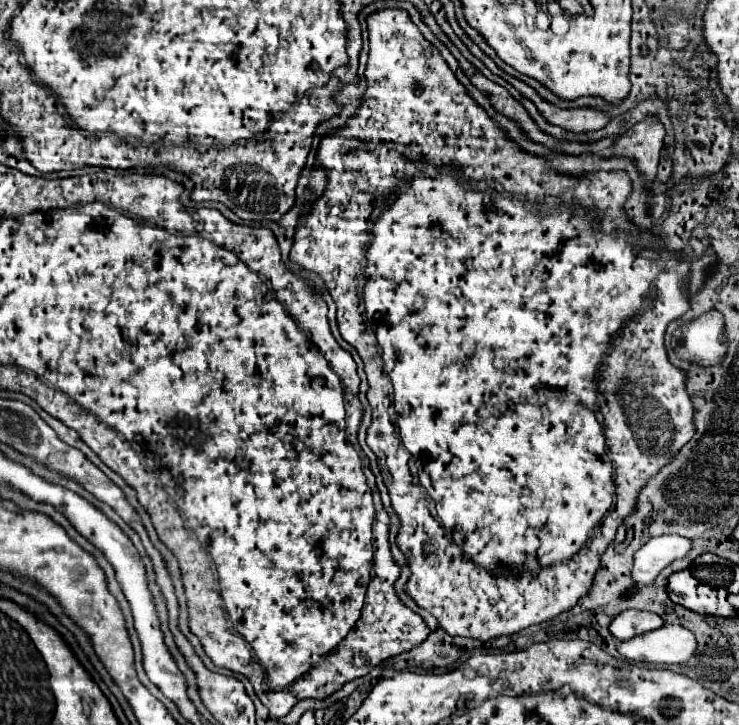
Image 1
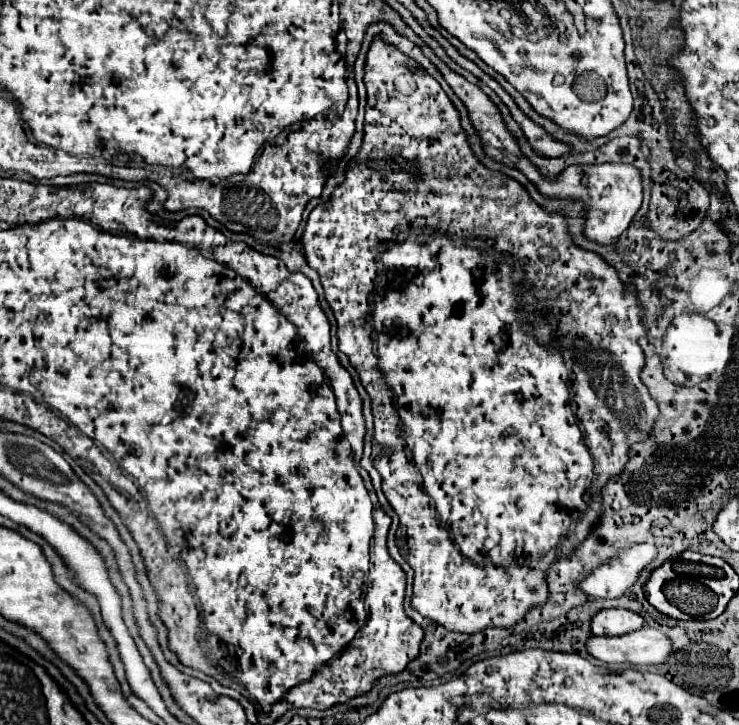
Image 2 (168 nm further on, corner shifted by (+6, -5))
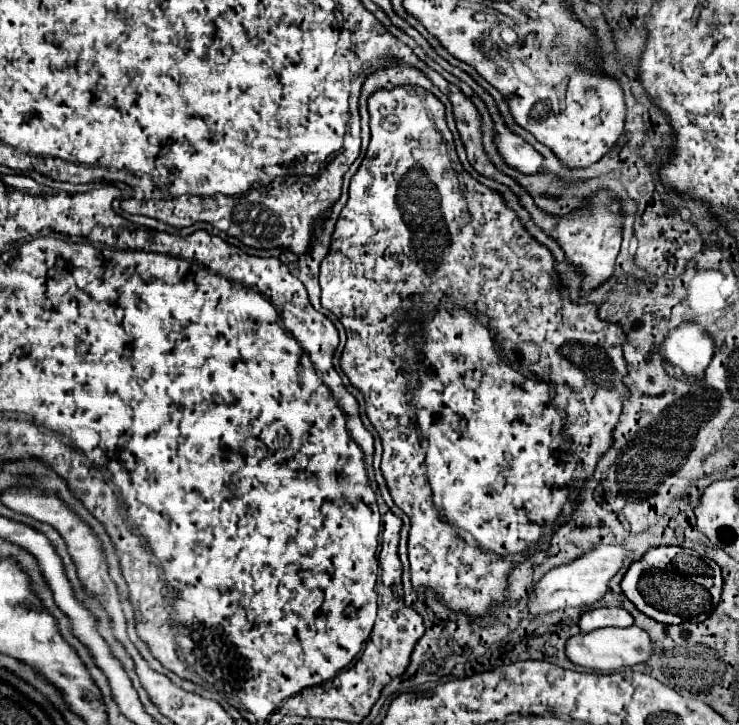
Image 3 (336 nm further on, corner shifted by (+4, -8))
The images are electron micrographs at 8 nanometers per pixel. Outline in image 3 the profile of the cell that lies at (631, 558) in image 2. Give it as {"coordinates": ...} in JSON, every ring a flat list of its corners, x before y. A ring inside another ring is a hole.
{"coordinates":[[599,545,595,549,591,549,589,553,579,555,575,561,559,565,555,569,551,569,549,573,545,573,529,591,531,599,527,603,529,613,533,615,543,615,543,613,551,613,557,609,565,609,565,607,579,607,579,605,593,605,595,601,599,601,605,591,607,591,607,583,609,579,621,569,623,557,625,557,625,549,623,547,615,547,615,545]]}

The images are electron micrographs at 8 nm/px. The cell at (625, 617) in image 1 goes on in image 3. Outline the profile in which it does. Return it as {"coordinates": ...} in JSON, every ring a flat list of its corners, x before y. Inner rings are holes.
{"coordinates":[[597,607,589,609,579,617,581,631,589,633,601,627,629,627,633,625,633,617,623,607]]}

